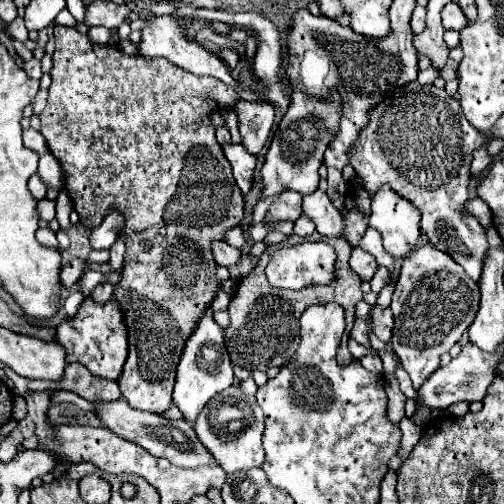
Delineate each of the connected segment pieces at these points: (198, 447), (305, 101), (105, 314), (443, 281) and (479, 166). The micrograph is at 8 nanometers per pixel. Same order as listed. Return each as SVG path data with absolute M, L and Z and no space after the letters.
M94 397L94 399L90 399L90 403L92 403L92 411L98 415L98 419L102 421L104 427L114 431L122 439L132 441L132 443L144 447L154 457L164 457L176 467L216 465L216 461L212 461L212 455L208 455L206 447L196 439L196 433L192 431L192 425L186 419L172 421L172 419L166 419L162 415L154 415L154 413L148 413L148 411L132 409L124 399L104 401L104 399Z
M292 91L290 95L290 107L286 115L282 117L282 123L278 125L278 131L274 133L272 145L266 153L264 167L260 171L262 187L270 185L296 185L296 191L300 193L312 193L318 189L318 167L322 163L322 155L330 143L330 131L338 129L338 117L340 117L340 101L336 91L332 91L328 101L312 99L310 95L304 95L300 91Z
M86 297L78 313L72 319L62 321L58 325L56 341L66 349L68 363L78 361L84 367L88 367L92 375L104 379L118 379L128 359L128 327L124 321L124 313L114 299L100 305L92 297Z
M424 243L404 259L390 305L396 321L390 345L410 375L414 389L418 389L440 367L440 355L450 351L450 347L460 341L462 333L472 325L478 303L478 285L436 245Z
M486 147L474 151L472 157L474 157L474 159L472 159L472 175L478 177L478 175L492 163L492 157L486 153Z

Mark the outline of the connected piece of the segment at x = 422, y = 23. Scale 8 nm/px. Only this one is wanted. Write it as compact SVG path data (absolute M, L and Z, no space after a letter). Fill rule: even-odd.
M416 7L414 13L412 13L412 21L410 21L410 27L414 31L414 35L420 35L426 27L426 7Z

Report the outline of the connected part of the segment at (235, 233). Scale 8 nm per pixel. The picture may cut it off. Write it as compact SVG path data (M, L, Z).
M234 227L232 231L226 231L226 233L224 233L224 241L226 241L228 245L232 245L232 247L242 247L242 245L246 243L240 227Z

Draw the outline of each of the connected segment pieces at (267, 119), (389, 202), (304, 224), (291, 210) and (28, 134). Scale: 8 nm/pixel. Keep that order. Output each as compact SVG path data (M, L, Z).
M238 99L232 109L238 115L238 129L242 137L240 145L248 153L260 153L274 123L274 107L266 101Z
M382 185L372 197L370 227L382 235L384 249L396 257L406 257L420 237L420 211L390 185Z
M300 217L294 225L294 233L300 237L310 237L314 233L314 223L308 217Z
M286 191L282 193L268 209L266 213L266 225L270 223L278 223L278 221L296 221L302 211L300 211L300 199L302 195L300 193L294 193L294 191Z
M26 129L26 131L24 131L24 145L26 145L28 149L40 153L40 155L48 151L44 137L42 137L38 131L34 131L34 129Z

